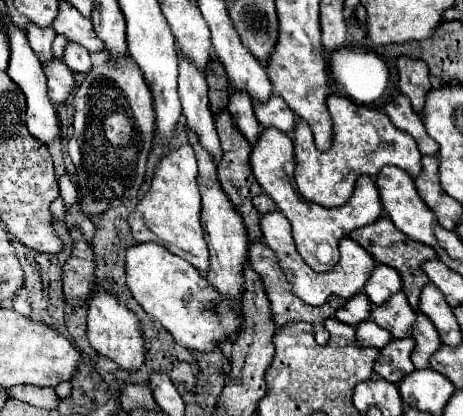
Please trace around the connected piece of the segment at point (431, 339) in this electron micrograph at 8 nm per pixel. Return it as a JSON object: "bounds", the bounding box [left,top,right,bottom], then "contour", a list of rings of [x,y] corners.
{"bounds":[411,313,441,369],"contour":[[[419,313],[411,335],[417,341],[417,345],[411,353],[411,361],[413,361],[415,369],[427,369],[429,367],[429,357],[433,357],[433,353],[441,347],[439,333],[437,333],[435,325],[423,313]]]}

